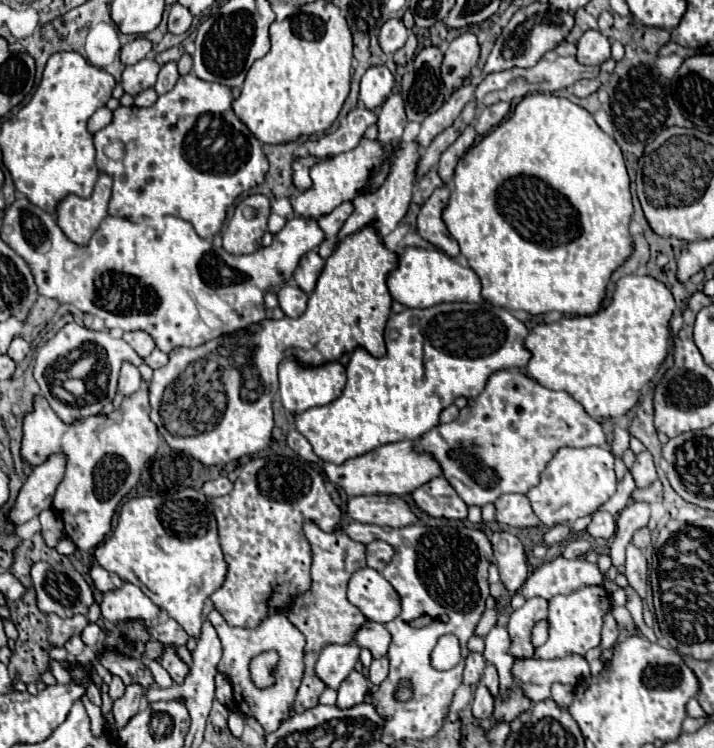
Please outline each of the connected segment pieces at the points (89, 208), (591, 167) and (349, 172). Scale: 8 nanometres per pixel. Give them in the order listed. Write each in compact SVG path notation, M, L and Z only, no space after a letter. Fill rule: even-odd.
M100 174L90 198L68 194L60 200L56 208L56 222L68 240L78 246L86 246L90 242L94 230L108 216L110 190L112 178L108 174Z
M528 94L524 96L514 112L500 122L492 132L488 132L480 142L476 142L458 162L456 174L454 174L456 188L450 194L450 200L442 212L442 218L446 222L448 232L452 238L460 244L460 252L468 258L468 266L478 274L482 280L482 296L492 302L494 306L502 306L506 310L524 310L528 314L540 316L546 312L562 312L572 316L586 316L598 312L602 298L606 294L606 284L610 280L610 274L630 256L632 252L632 238L628 232L628 224L632 218L632 196L630 196L630 178L624 166L624 156L620 146L614 142L612 136L600 130L600 126L594 122L592 114L584 110L582 106L558 98L554 94Z
M362 140L360 146L356 146L354 150L338 154L338 156L330 156L324 162L318 162L316 166L310 168L310 178L312 178L314 186L292 200L294 212L298 216L318 218L322 214L328 214L340 202L352 200L356 196L356 192L366 186L366 182L374 182L374 186L378 188L388 174L388 166L384 164L376 176L370 176L370 170L372 170L372 166L376 166L380 162L386 162L386 156L384 156L384 148L378 144L378 140Z

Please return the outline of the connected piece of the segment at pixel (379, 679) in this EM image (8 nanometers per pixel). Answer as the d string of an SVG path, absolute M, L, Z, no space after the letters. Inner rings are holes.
M386 656L382 658L374 658L372 660L372 666L370 666L370 682L372 684L382 684L388 676L388 666L390 666L390 660Z

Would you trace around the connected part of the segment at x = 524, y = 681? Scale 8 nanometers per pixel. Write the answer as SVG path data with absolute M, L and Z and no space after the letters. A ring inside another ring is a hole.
M566 656L558 660L514 658L512 678L522 688L526 698L540 702L550 698L550 686L554 682L576 684L590 676L588 662L582 656Z

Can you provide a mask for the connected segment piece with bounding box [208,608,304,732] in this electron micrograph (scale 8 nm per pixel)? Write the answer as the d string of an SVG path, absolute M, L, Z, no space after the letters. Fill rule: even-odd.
M214 608L208 610L208 620L214 624L214 628L220 636L220 642L222 642L224 654L222 654L220 664L218 664L218 670L228 676L228 680L234 688L236 706L244 714L254 716L266 732L274 732L278 728L278 724L284 718L288 718L290 704L294 702L300 680L302 680L302 672L304 672L304 664L302 664L304 636L302 636L302 632L286 618L284 612L272 614L258 628L232 628L224 622L224 618ZM264 650L276 650L280 654L280 664L278 664L278 670L276 670L276 684L272 688L258 690L250 680L248 664L256 654L260 654Z

